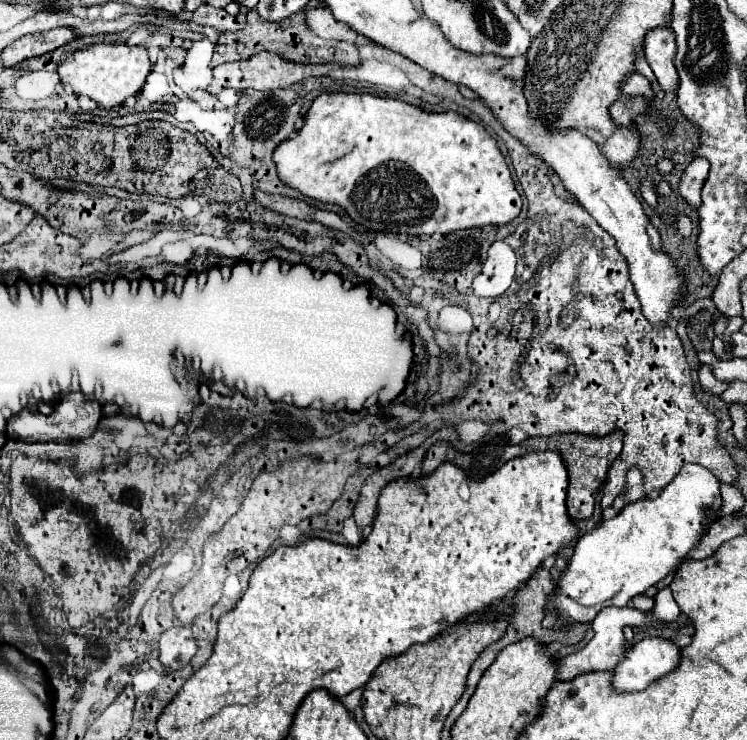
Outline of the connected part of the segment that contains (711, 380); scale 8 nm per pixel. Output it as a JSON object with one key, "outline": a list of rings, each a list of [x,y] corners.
{"outline":[[[700,365],[700,371],[698,371],[698,381],[700,381],[700,387],[702,391],[706,393],[712,393],[712,395],[720,395],[728,389],[730,381],[720,381],[714,377],[712,373],[712,367],[710,365]]]}

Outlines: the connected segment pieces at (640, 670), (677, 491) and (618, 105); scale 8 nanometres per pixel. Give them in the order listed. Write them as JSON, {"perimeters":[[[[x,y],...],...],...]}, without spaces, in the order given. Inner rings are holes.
{"perimeters":[[[[644,637],[640,643],[634,643],[626,653],[626,659],[614,667],[612,685],[618,691],[642,691],[650,683],[670,675],[680,665],[680,659],[682,659],[682,647],[678,647],[674,641],[664,637]]],[[[684,465],[656,499],[644,497],[628,503],[616,517],[578,539],[556,591],[548,597],[548,607],[554,605],[558,619],[566,625],[566,621],[590,623],[610,605],[628,605],[632,597],[654,587],[688,559],[688,553],[700,545],[706,529],[714,523],[706,517],[718,515],[720,507],[720,481],[706,467]]],[[[622,97],[620,101],[614,103],[614,107],[610,107],[612,119],[618,121],[618,125],[630,125],[636,121],[638,115],[646,113],[646,103],[644,99],[630,99],[630,97]]]]}

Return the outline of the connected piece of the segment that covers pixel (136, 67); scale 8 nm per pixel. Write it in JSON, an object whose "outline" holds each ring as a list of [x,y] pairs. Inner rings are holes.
{"outline":[[[96,43],[90,45],[90,49],[80,49],[66,57],[66,61],[58,65],[58,75],[62,85],[70,87],[76,95],[86,95],[100,107],[112,109],[142,89],[150,69],[150,59],[144,47]]]}

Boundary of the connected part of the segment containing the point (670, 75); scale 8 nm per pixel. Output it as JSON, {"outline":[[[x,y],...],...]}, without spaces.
{"outline":[[[654,29],[644,39],[644,53],[646,61],[652,67],[660,87],[664,93],[674,91],[678,87],[678,73],[674,67],[676,55],[676,41],[672,29]]]}

